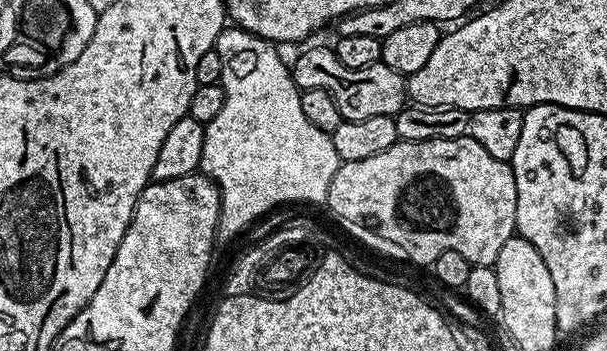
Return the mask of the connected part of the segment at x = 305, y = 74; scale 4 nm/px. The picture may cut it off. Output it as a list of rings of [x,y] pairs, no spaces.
[[[319,45],[316,49],[307,49],[291,69],[291,77],[295,80],[295,86],[301,91],[321,87],[333,95],[337,102],[337,111],[345,121],[357,119],[369,119],[373,115],[385,115],[394,117],[408,104],[407,83],[404,74],[393,71],[393,67],[384,65],[370,65],[369,67],[345,67],[341,59],[337,59],[334,48]]]

